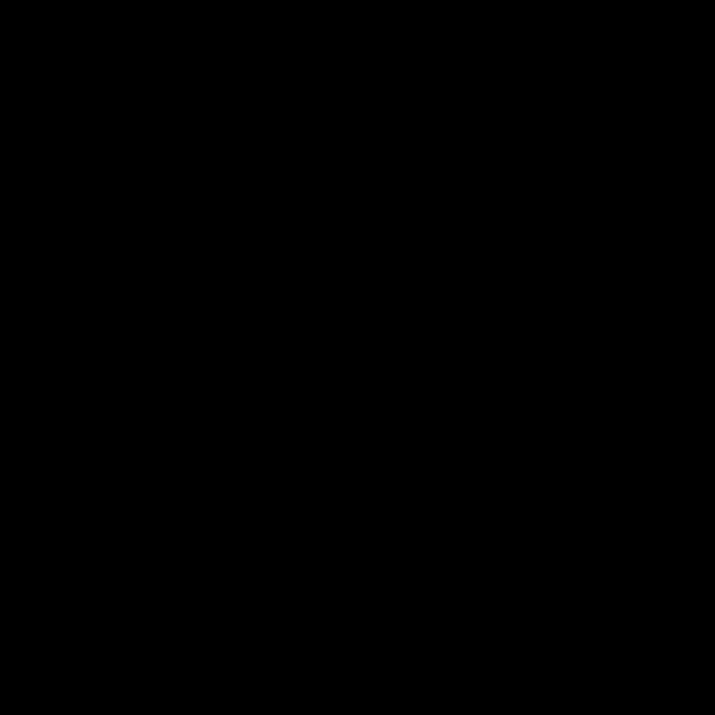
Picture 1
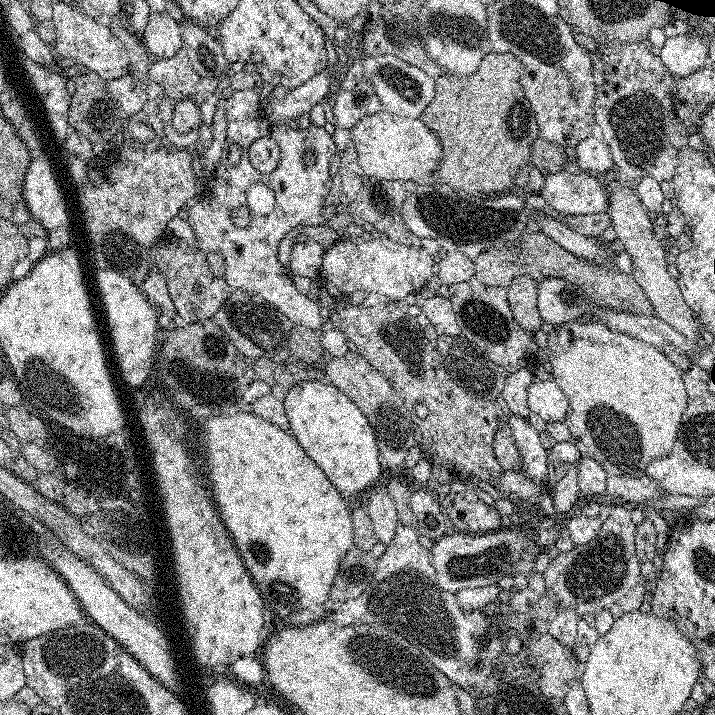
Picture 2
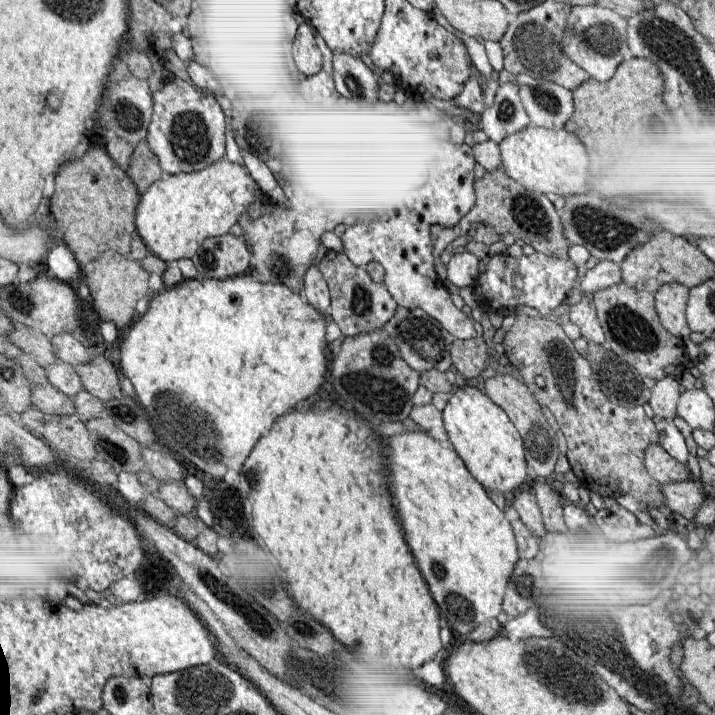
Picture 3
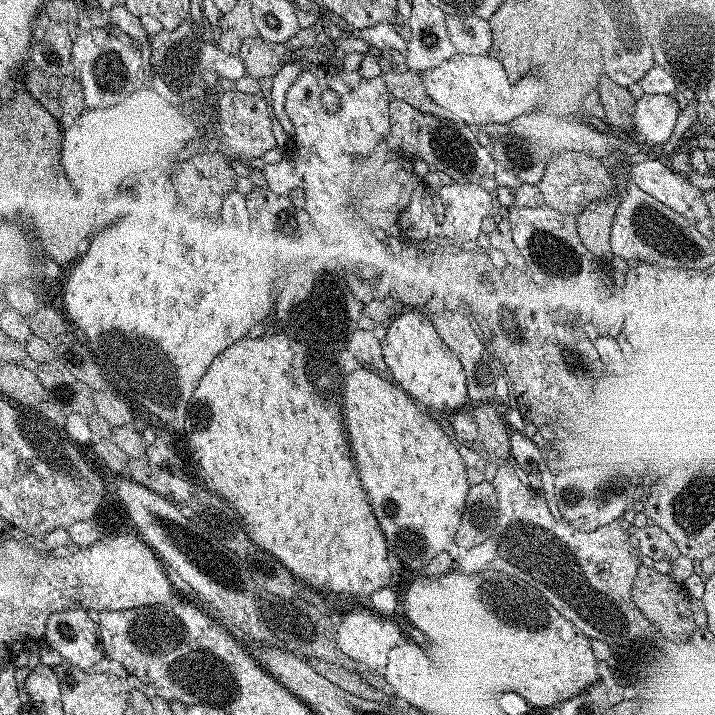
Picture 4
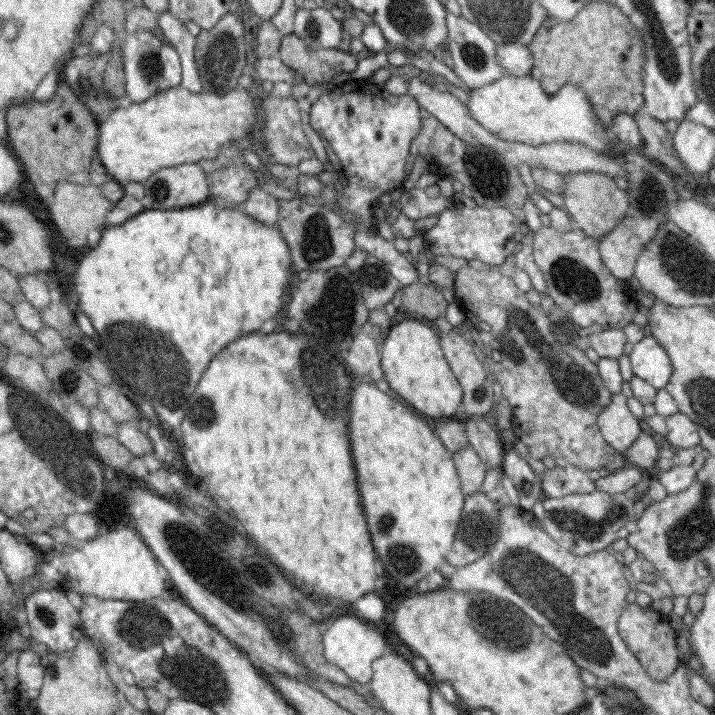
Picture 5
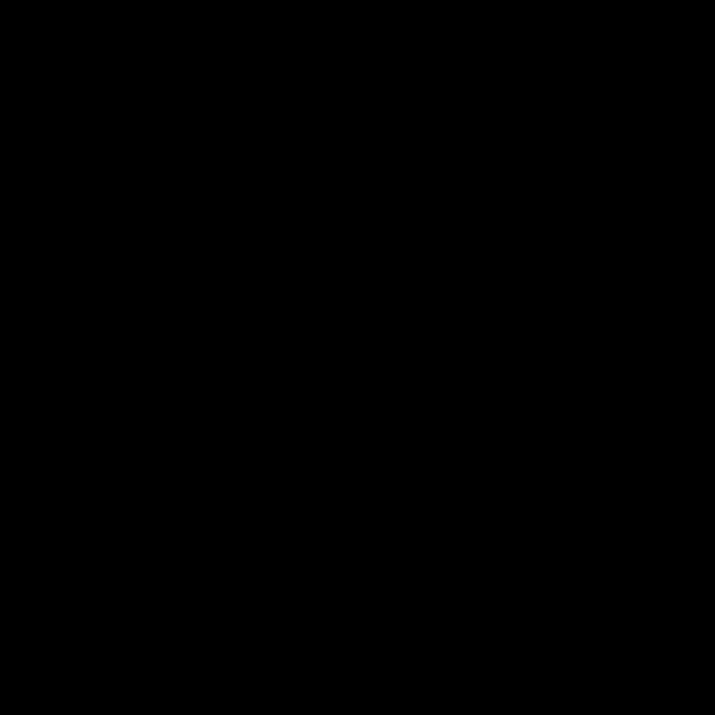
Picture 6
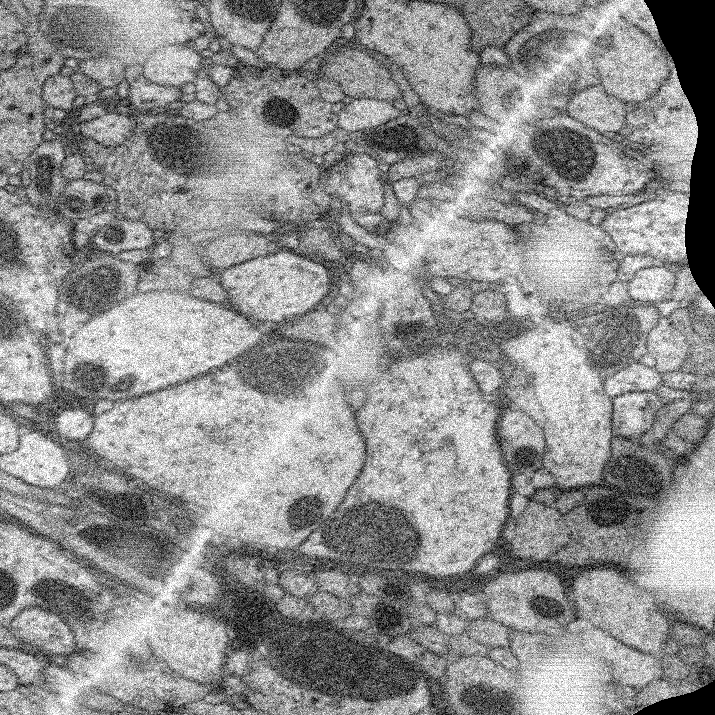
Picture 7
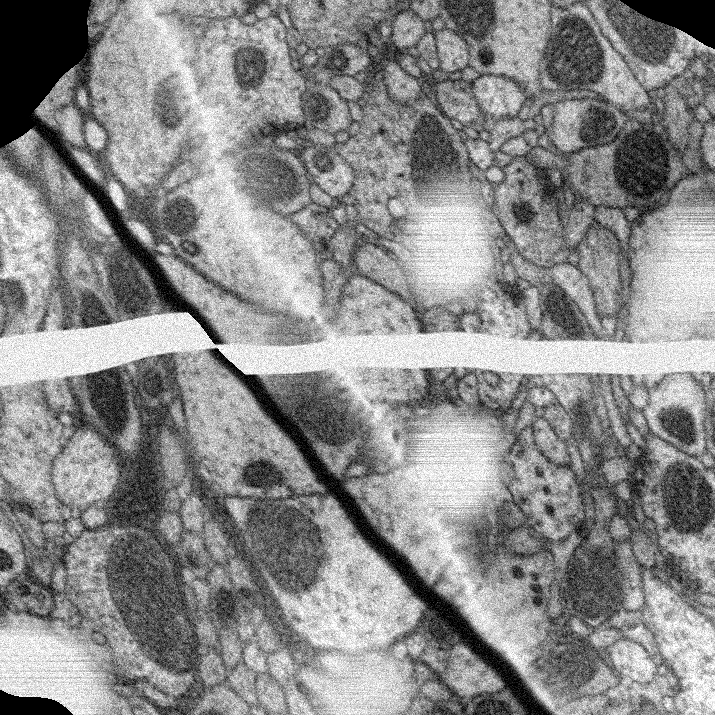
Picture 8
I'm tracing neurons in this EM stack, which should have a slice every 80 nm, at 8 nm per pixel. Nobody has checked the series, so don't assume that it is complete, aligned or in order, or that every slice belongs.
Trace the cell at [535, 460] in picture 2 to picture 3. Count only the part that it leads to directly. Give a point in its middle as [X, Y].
[669, 438]

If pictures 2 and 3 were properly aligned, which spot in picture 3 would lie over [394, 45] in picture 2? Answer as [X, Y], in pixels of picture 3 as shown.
[528, 56]

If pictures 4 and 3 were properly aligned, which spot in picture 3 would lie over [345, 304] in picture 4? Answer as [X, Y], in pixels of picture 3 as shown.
[406, 372]

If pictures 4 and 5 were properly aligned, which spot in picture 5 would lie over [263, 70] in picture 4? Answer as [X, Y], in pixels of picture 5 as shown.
[298, 75]

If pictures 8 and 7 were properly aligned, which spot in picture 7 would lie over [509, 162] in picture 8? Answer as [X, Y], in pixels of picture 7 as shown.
[229, 90]

